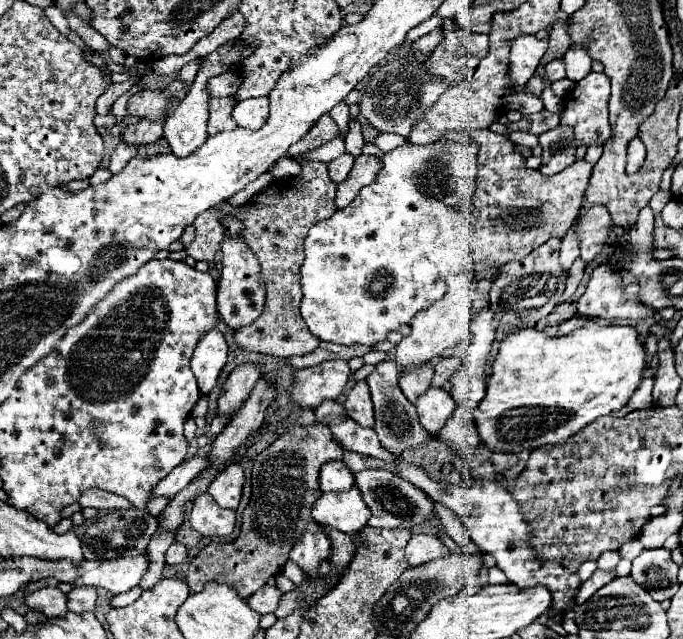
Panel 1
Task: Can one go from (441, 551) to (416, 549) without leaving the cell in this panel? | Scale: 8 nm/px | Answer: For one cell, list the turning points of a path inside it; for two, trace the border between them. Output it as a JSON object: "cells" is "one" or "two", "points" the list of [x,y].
{"cells":"one","points":[[428,547]]}

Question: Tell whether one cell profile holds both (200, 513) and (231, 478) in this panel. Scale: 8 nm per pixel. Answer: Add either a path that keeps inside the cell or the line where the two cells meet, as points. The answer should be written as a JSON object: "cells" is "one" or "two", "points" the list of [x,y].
{"cells":"two","points":[[207,492],[210,493],[210,495],[213,497],[213,500],[215,500],[215,502],[217,502],[217,504],[219,504],[221,508],[236,510]]}

